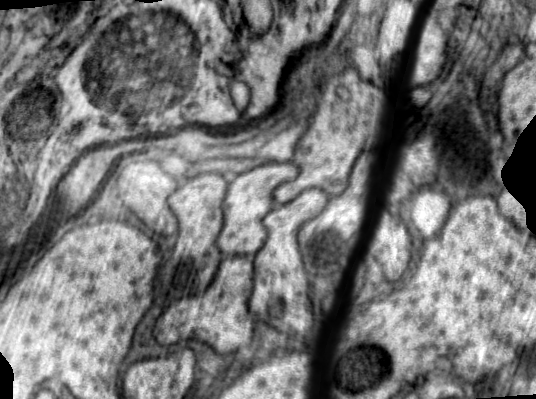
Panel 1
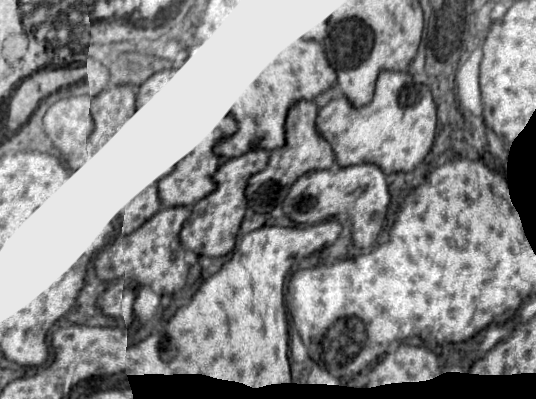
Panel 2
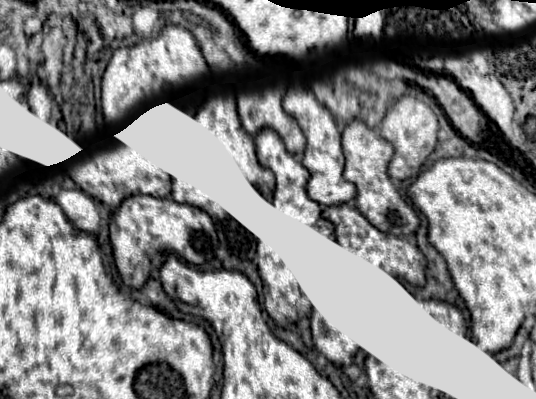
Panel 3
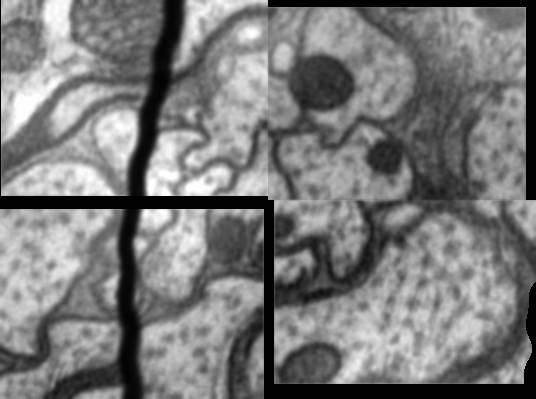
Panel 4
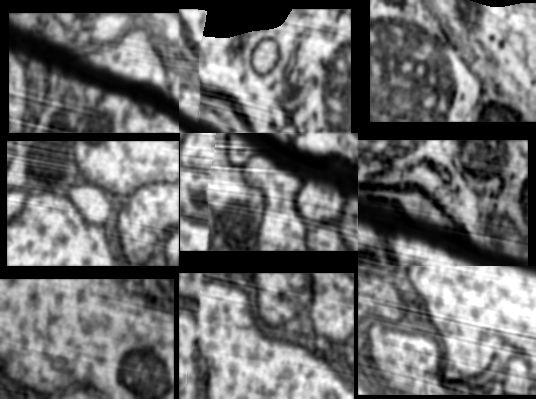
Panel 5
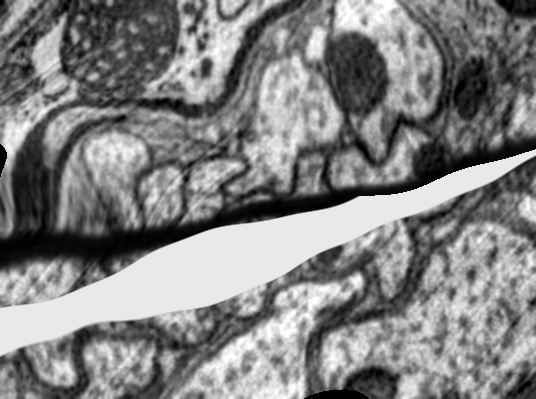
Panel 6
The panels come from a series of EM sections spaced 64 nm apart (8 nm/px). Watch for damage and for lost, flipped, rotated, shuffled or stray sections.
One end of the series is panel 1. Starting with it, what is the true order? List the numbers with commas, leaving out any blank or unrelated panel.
1, 5, 3, 4, 6, 2

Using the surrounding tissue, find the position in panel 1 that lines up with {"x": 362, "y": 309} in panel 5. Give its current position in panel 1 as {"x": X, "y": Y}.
{"x": 200, "y": 331}

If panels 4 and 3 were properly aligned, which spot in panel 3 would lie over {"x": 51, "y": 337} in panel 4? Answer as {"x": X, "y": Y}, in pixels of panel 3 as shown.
{"x": 462, "y": 329}

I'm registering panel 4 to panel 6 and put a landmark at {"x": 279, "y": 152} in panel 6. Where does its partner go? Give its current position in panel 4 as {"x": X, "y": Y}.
{"x": 236, "y": 122}

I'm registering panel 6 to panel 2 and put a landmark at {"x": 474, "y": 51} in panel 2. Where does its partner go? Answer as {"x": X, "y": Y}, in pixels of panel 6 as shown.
{"x": 498, "y": 119}

